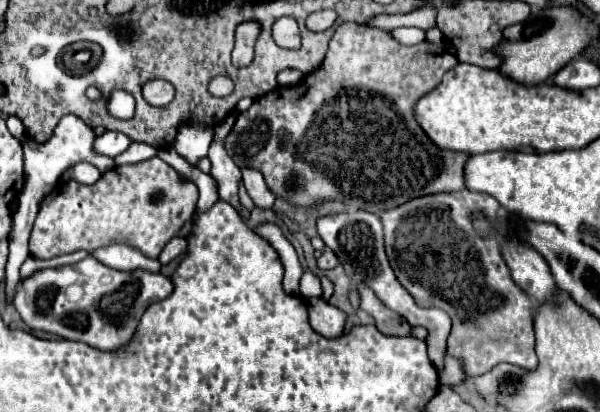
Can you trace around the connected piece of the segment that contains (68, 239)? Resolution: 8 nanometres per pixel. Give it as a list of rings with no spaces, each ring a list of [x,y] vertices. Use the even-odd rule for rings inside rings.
[[[158,156],[132,166],[114,166],[104,172],[96,184],[84,186],[70,180],[56,186],[42,200],[29,238],[30,254],[46,260],[76,250],[96,250],[124,242],[156,260],[174,236],[188,236],[188,220],[194,220],[196,202],[196,184],[184,180]],[[156,192],[162,194],[158,202],[152,200]]]

